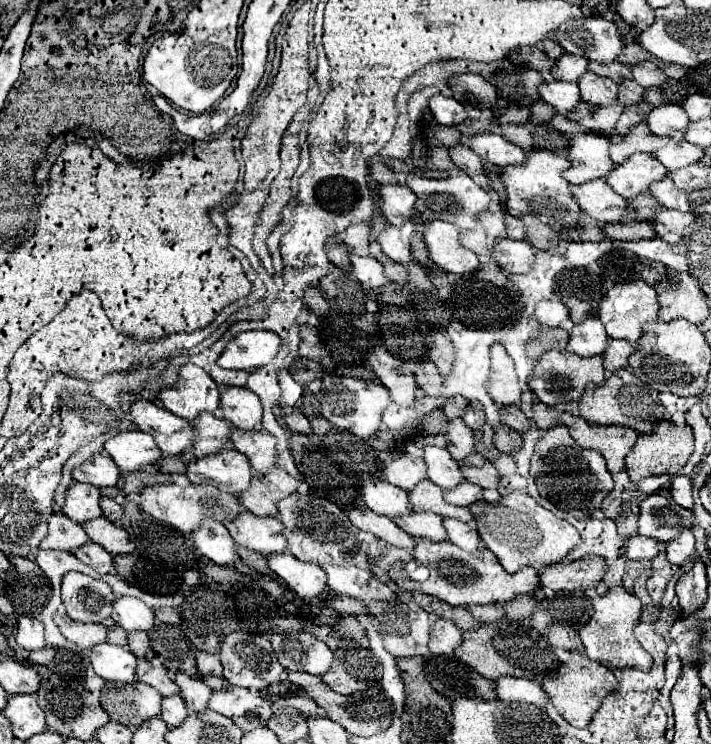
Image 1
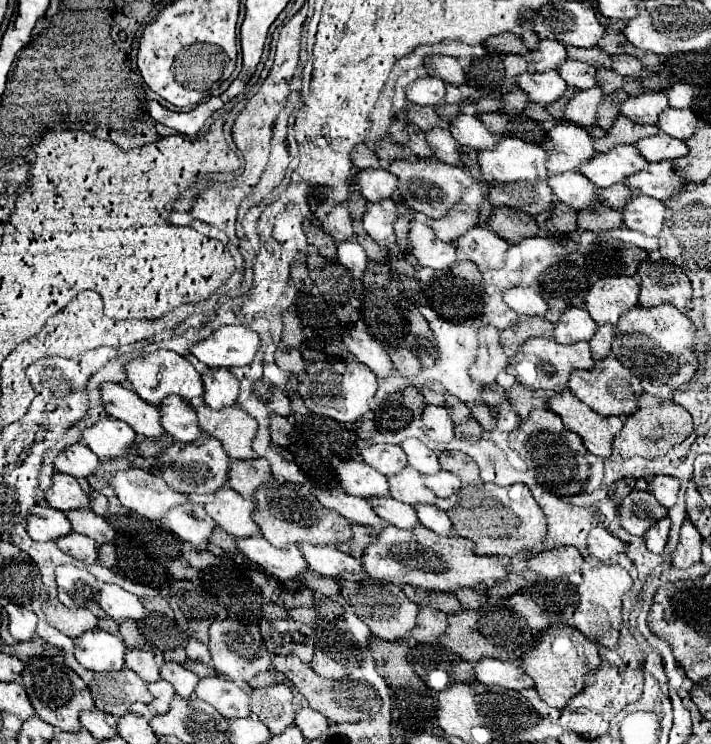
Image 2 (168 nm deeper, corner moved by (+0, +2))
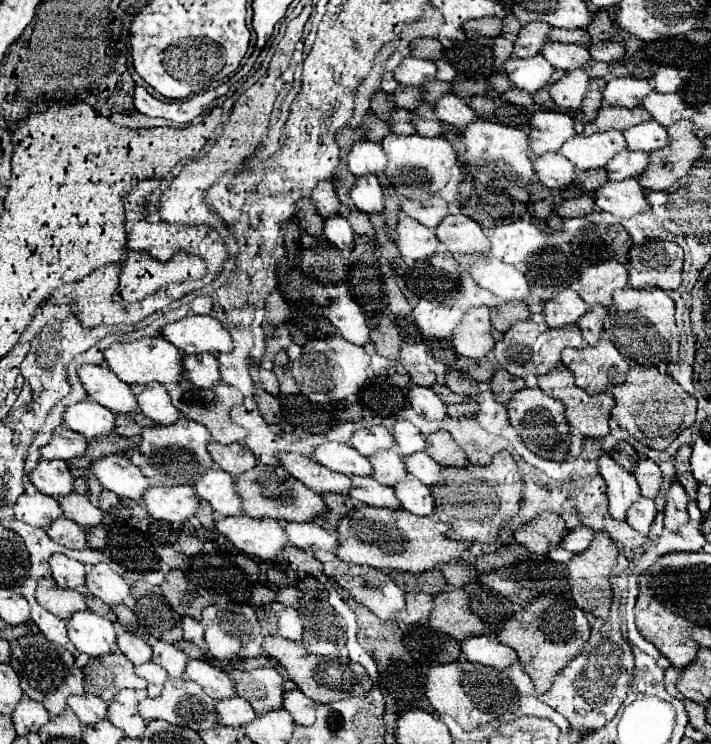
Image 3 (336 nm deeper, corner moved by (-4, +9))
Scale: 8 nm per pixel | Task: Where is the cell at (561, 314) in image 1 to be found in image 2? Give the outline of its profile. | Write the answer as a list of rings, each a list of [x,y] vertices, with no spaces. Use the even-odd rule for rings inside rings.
[[[514,287],[504,293],[504,301],[508,303],[508,307],[512,307],[518,315],[524,317],[544,317],[548,313],[548,303],[544,301],[540,291]]]

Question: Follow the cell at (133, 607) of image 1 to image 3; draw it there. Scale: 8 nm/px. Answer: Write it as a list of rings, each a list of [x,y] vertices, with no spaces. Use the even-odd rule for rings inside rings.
[[[94,564],[92,568],[88,568],[86,586],[108,606],[126,602],[130,598],[130,586],[120,574],[112,572],[108,564]]]

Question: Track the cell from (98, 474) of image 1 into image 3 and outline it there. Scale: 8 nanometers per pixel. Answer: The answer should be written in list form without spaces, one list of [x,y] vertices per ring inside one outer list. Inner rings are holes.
[[[64,424],[54,428],[52,438],[46,446],[40,448],[42,458],[60,458],[60,460],[72,460],[80,456],[86,450],[86,438],[78,436],[78,432],[70,432]]]

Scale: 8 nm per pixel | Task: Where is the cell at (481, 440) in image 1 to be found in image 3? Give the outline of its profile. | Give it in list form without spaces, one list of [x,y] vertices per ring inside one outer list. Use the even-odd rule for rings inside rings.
[[[476,402],[450,404],[450,406],[448,406],[448,416],[452,416],[452,418],[464,418],[464,416],[476,414],[476,410],[478,410],[478,404],[476,404]]]

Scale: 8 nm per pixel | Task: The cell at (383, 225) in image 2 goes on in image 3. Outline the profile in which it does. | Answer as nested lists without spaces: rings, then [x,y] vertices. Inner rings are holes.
[[[374,174],[356,178],[356,182],[350,190],[350,198],[352,198],[354,206],[366,214],[374,214],[374,212],[382,214],[384,212],[384,194],[382,194],[380,182]]]

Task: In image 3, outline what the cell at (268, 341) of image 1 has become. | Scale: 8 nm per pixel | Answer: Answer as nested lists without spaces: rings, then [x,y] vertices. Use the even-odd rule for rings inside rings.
[[[186,316],[182,320],[168,322],[160,328],[160,334],[182,354],[218,354],[234,348],[230,334],[216,318],[210,316]]]

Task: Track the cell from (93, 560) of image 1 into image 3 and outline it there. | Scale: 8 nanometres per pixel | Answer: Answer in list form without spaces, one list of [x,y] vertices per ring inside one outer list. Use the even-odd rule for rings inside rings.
[[[60,518],[54,520],[48,528],[46,534],[50,536],[50,540],[66,546],[66,548],[86,548],[86,532],[82,526],[78,526],[76,522],[68,520],[68,518]]]

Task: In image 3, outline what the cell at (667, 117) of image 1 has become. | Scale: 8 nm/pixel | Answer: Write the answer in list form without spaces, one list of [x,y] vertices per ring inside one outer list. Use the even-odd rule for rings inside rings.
[[[608,78],[606,86],[602,90],[604,102],[612,106],[624,106],[624,108],[634,108],[642,102],[642,96],[646,96],[652,90],[648,80],[640,78]]]

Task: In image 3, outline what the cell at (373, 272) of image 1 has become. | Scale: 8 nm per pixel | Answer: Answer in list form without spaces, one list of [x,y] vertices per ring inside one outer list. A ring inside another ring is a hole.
[[[332,216],[332,218],[328,218],[328,220],[324,220],[324,230],[323,235],[330,240],[330,242],[334,242],[336,246],[344,246],[344,242],[348,242],[348,238],[354,238],[354,230],[350,228],[350,224],[348,224],[348,220],[346,218],[342,218],[342,216]]]

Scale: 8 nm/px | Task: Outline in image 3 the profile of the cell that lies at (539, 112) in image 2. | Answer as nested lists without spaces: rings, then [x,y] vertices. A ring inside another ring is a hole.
[[[512,88],[512,90],[504,92],[502,98],[504,98],[506,102],[510,102],[510,104],[516,104],[516,106],[522,106],[522,108],[528,108],[528,110],[538,110],[538,108],[540,108],[540,106],[534,104],[532,96],[530,96],[528,92],[520,90],[520,88]]]

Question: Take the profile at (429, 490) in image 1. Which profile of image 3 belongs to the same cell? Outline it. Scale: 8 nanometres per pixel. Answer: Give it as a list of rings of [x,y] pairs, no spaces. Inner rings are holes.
[[[384,450],[368,456],[372,464],[372,478],[380,484],[392,486],[396,480],[406,478],[406,470],[402,468],[402,458],[394,450]]]

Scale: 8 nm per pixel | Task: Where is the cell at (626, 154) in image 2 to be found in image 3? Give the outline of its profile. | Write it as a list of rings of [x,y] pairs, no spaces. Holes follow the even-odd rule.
[[[606,130],[590,136],[578,134],[566,140],[558,152],[564,158],[568,158],[578,170],[588,170],[588,168],[606,166],[606,160],[610,160],[614,152],[620,152],[624,148],[626,140],[622,140],[622,132]]]

